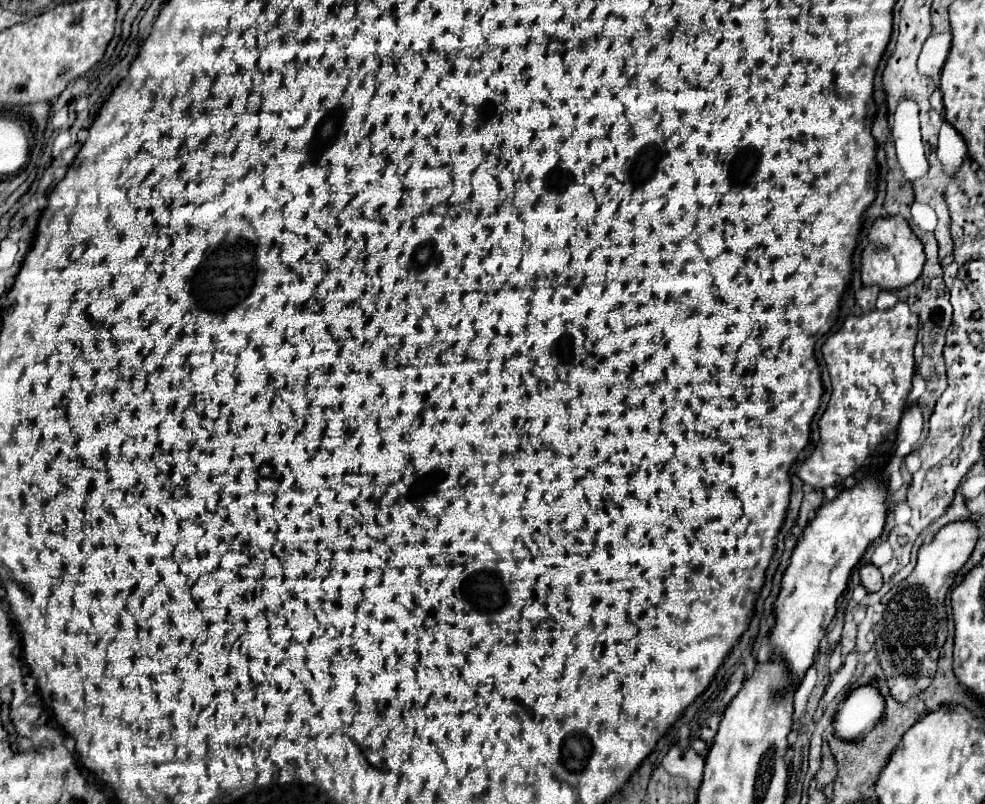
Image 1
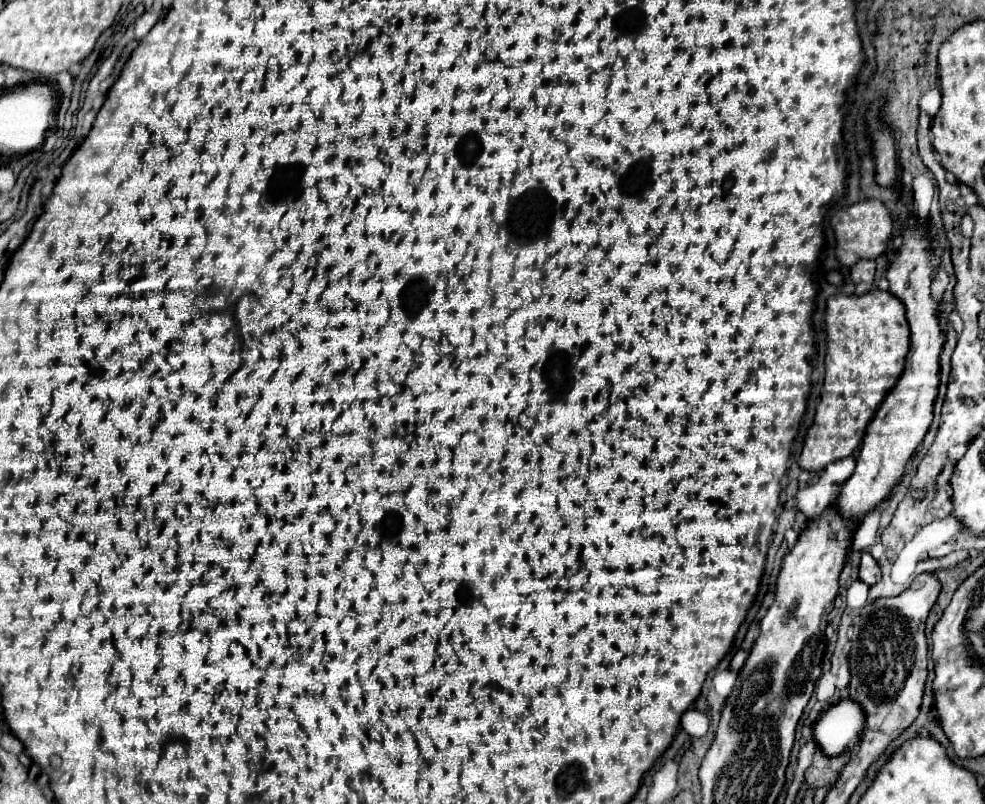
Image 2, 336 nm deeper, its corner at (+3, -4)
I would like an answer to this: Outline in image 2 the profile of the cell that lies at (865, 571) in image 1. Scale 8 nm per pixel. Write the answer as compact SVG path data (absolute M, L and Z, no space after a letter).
M862 554L862 560L860 560L860 572L858 572L860 580L866 582L868 586L874 586L878 580L880 580L880 568L876 564L876 560L872 558L872 554Z

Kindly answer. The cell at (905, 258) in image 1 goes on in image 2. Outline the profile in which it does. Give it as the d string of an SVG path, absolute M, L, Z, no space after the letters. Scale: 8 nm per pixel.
M862 200L848 208L842 208L830 218L830 224L836 234L836 256L846 268L854 266L858 260L876 260L886 250L892 234L890 214L880 200Z

